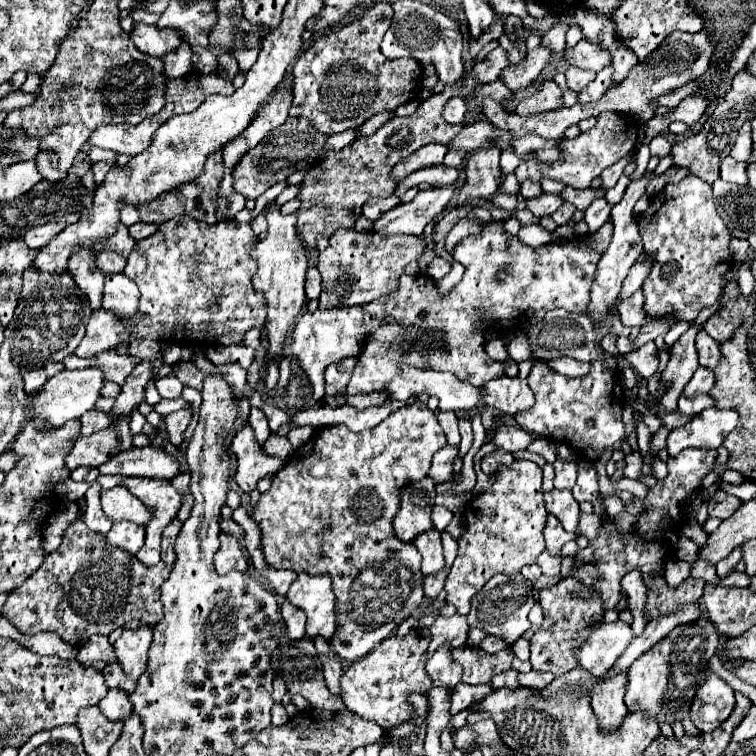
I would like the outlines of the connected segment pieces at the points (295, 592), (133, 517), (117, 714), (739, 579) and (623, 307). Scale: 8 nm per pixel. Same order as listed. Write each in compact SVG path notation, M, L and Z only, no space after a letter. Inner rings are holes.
M299 572L287 592L287 600L307 614L307 636L323 636L329 640L337 628L335 596L329 576L311 576Z
M115 486L113 490L103 490L101 492L101 506L103 506L103 512L113 522L129 520L129 522L145 526L151 520L151 508L147 508L125 486Z
M117 688L107 692L107 696L99 702L99 710L109 720L125 720L125 716L133 714L133 706L129 704L129 696Z
M734 571L729 577L725 577L725 587L748 588L751 578L745 573Z
M637 290L633 296L629 296L629 300L623 300L619 304L619 316L625 326L643 326L647 318L643 302L645 302L645 296L641 290Z

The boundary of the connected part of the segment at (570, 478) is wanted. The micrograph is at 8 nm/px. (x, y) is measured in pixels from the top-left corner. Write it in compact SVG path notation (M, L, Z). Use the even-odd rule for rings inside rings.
M557 460L553 466L555 466L555 488L557 490L571 490L577 480L577 464Z

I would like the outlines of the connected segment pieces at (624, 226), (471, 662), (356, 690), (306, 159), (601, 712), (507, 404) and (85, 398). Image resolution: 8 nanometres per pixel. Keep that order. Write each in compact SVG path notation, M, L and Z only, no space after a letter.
M649 174L649 176L643 176L641 180L635 180L627 186L625 190L625 196L619 204L613 206L613 212L611 212L611 218L613 218L613 226L615 226L615 234L613 234L613 240L609 244L609 248L603 252L601 260L597 262L597 270L595 270L595 280L593 280L593 286L591 286L591 300L589 300L589 306L587 306L587 312L591 316L605 316L605 312L609 312L609 306L617 300L619 292L621 292L621 284L629 272L629 268L633 266L633 262L637 260L637 256L641 254L641 236L639 236L639 228L635 224L635 218L633 218L633 206L635 202L645 194L645 186L647 182L653 178L655 174Z
M459 646L453 648L453 660L463 666L465 684L485 684L497 672L511 668L513 652L501 650L497 654L487 654L477 646Z
M425 627L414 629L409 632L411 634L408 633L408 640L407 636L403 636L403 638L401 636L389 636L387 640L377 644L377 648L373 648L373 652L369 652L365 658L353 662L341 676L341 700L347 706L347 710L359 714L365 720L377 722L383 730L391 730L393 726L409 720L409 716L411 716L411 706L407 702L409 694L414 692L426 694L432 688L432 680L425 670L426 661L424 659L430 642L427 643L422 637L420 638L422 630L429 632L429 629Z
M289 118L283 126L269 132L269 136L265 136L255 148L245 152L245 156L241 156L241 160L235 164L233 168L235 192L245 196L247 200L257 200L273 184L309 166L311 160L317 160L319 150L325 146L325 138L327 136L317 132L305 118Z
M621 674L621 676L613 676L609 680L601 680L597 684L597 688L593 688L593 692L591 692L591 698L593 698L591 706L597 714L597 720L599 720L601 728L605 728L609 732L615 730L629 712L623 702L625 684L627 684L627 674Z
M501 376L485 382L481 390L483 390L483 404L497 408L505 414L517 414L521 410L529 410L535 402L531 388L521 378Z
M85 368L85 370L63 370L51 378L35 392L33 402L31 402L31 416L29 420L39 428L39 430L51 430L51 428L61 428L67 420L81 418L87 410L95 408L95 402L101 398L99 390L101 384L105 382L105 376L101 368Z

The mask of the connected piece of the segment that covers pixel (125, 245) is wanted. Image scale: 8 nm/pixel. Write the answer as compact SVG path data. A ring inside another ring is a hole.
M121 224L121 228L117 228L117 232L115 232L109 240L97 242L93 248L96 252L100 252L105 249L119 252L119 254L123 254L123 256L129 256L129 254L131 254L131 250L135 248L135 240L129 236L127 226L125 226L125 224Z

